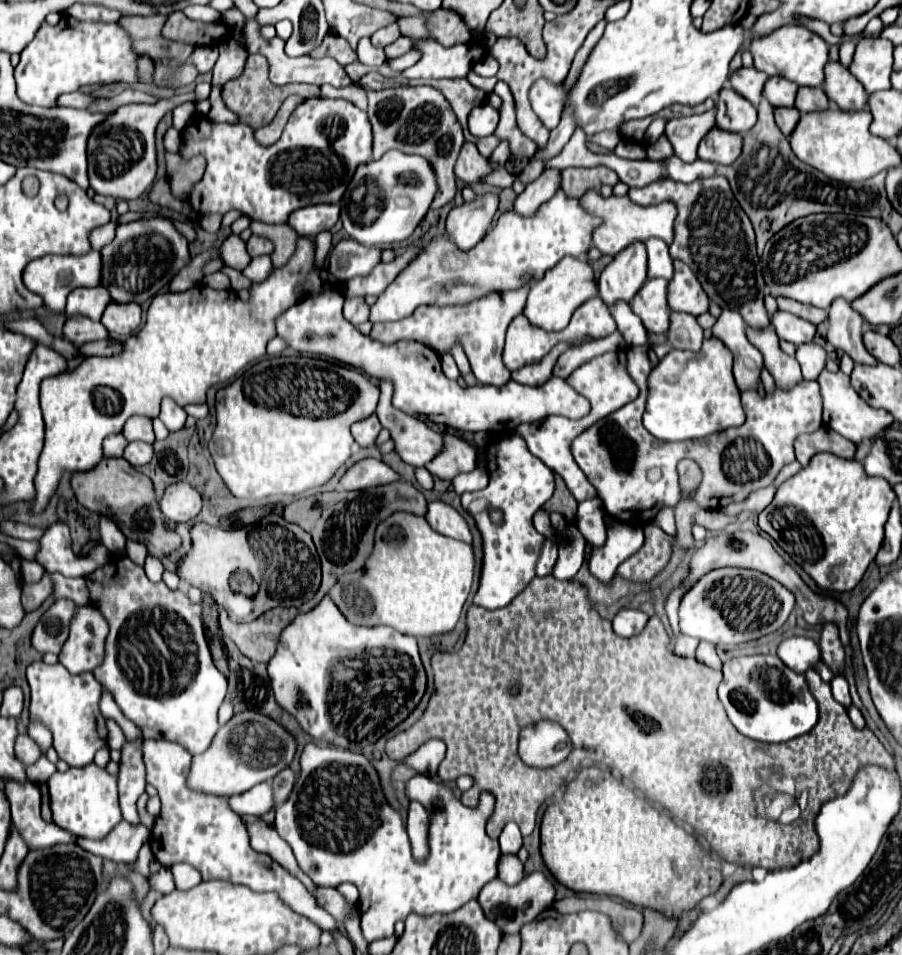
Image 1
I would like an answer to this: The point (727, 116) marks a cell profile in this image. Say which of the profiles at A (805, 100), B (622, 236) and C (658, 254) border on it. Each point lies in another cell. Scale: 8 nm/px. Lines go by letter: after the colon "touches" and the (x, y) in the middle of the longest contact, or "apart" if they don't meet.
A: apart
B: apart
C: apart

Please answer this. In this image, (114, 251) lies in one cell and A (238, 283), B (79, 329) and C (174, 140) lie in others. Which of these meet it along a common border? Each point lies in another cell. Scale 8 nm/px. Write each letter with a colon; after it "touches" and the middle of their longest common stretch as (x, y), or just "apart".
A: apart
B: apart
C: apart

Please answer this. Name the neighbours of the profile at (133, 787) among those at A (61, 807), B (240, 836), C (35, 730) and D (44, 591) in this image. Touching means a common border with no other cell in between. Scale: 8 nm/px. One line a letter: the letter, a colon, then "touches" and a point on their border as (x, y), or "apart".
A: touches (118, 799)
B: touches (143, 763)
C: apart
D: apart

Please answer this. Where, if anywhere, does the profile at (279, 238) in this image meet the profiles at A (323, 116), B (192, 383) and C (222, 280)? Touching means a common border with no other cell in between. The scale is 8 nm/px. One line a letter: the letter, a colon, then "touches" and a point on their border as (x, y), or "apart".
A: touches (269, 223)
B: touches (292, 255)
C: apart

